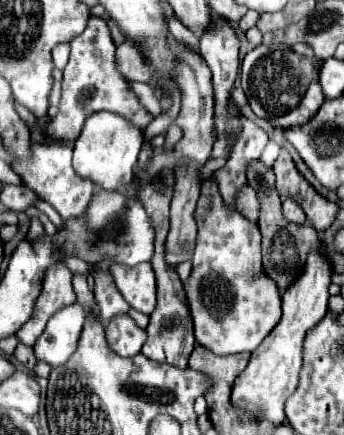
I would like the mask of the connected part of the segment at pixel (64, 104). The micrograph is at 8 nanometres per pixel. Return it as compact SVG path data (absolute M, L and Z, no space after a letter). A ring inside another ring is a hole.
M90 17L84 33L72 39L70 45L72 45L70 59L62 71L62 95L60 95L58 113L48 121L48 127L42 129L42 135L50 141L72 143L78 139L84 121L98 111L118 113L134 127L146 129L146 125L152 121L152 115L142 107L138 97L130 91L128 83L116 69L116 59L114 59L116 47L110 37L106 21L100 17Z

